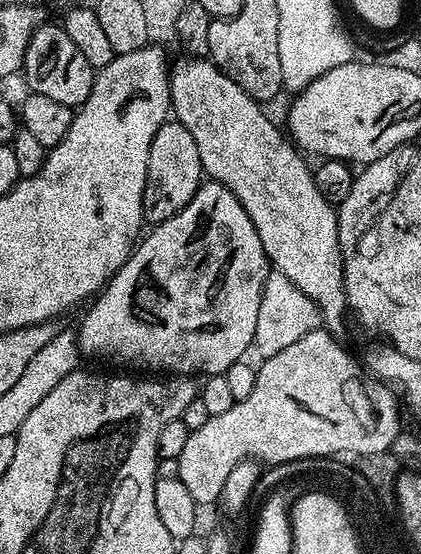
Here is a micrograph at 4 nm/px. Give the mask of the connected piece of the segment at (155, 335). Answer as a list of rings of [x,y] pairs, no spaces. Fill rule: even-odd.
[[[207,181],[200,185],[189,205],[181,209],[181,213],[169,217],[169,221],[154,224],[150,230],[138,240],[137,246],[127,258],[127,264],[107,282],[106,287],[94,296],[93,302],[86,308],[87,316],[84,317],[83,324],[77,327],[80,352],[84,356],[92,355],[95,359],[108,359],[111,363],[136,363],[139,367],[156,367],[159,370],[156,372],[170,373],[175,377],[226,375],[229,365],[240,362],[246,356],[243,354],[252,350],[262,290],[265,289],[269,272],[267,254],[261,245],[261,237],[257,237],[257,229],[253,229],[253,221],[249,221],[249,213],[245,213],[241,201],[237,201],[237,197],[225,185]]]

